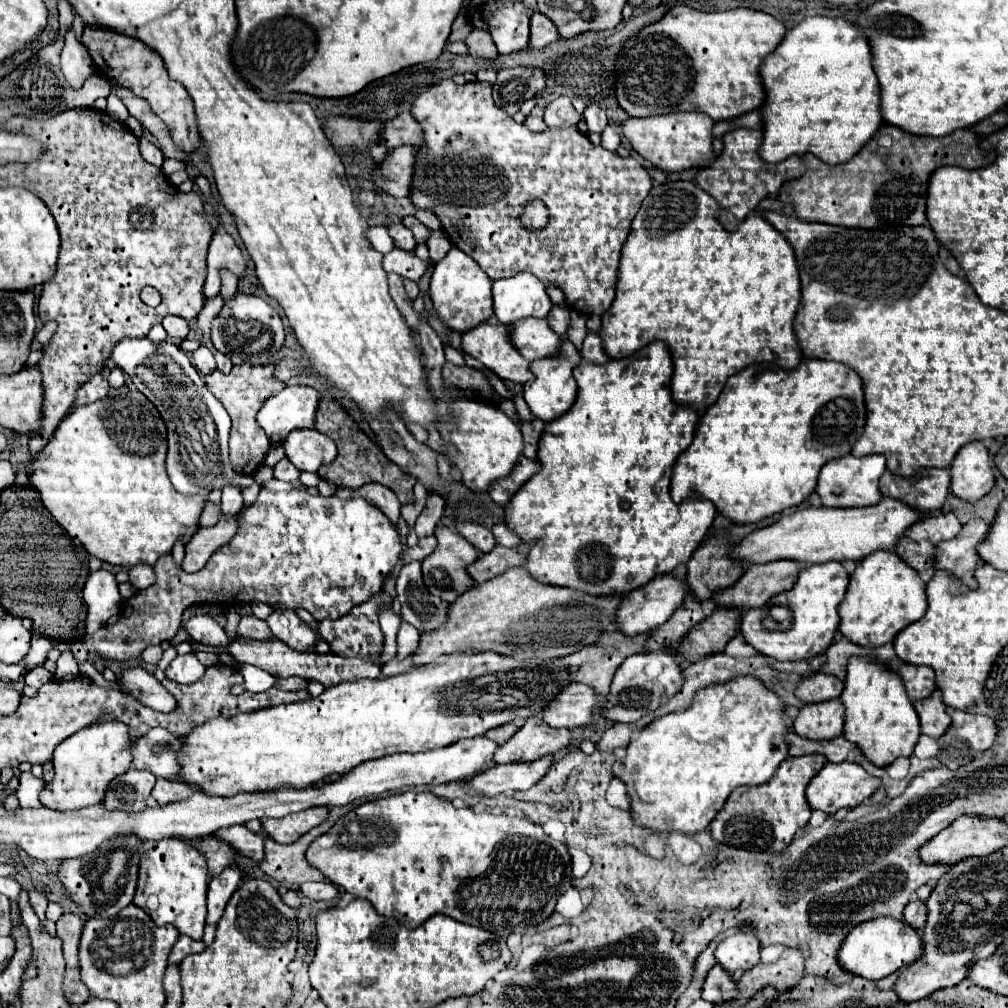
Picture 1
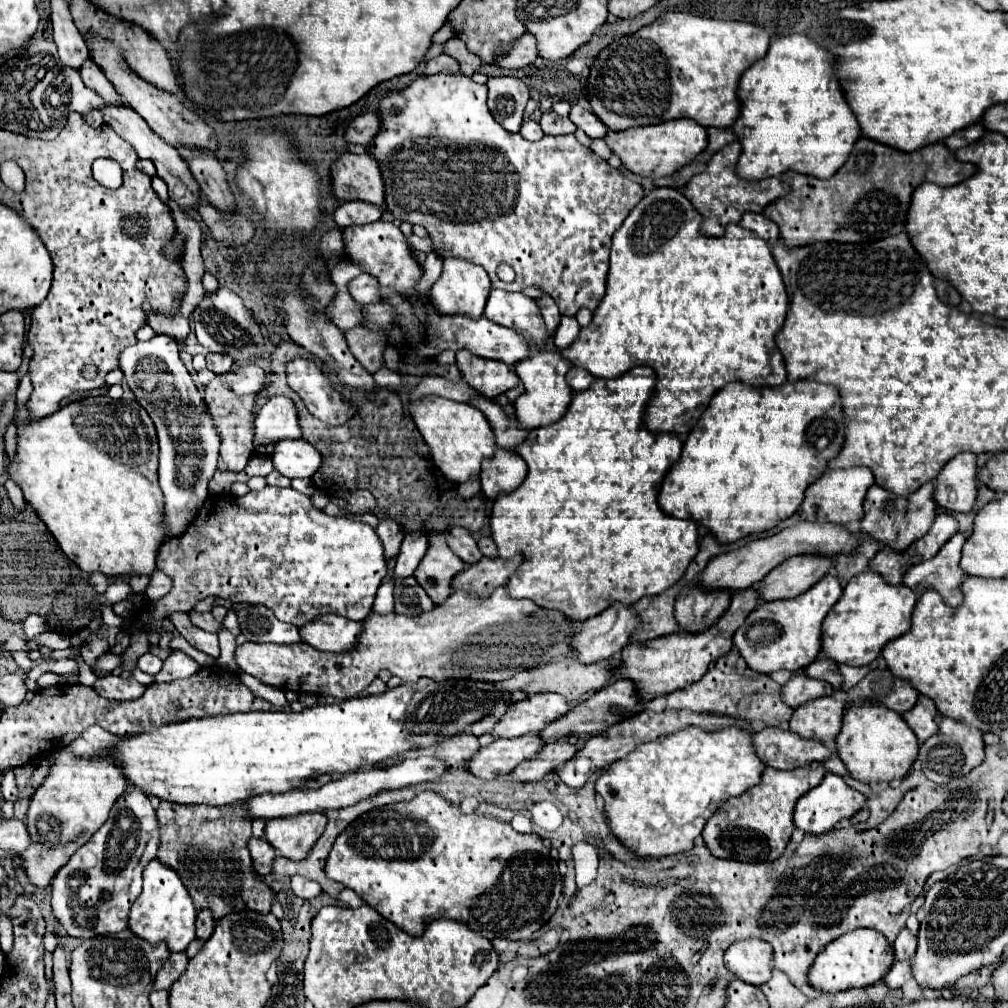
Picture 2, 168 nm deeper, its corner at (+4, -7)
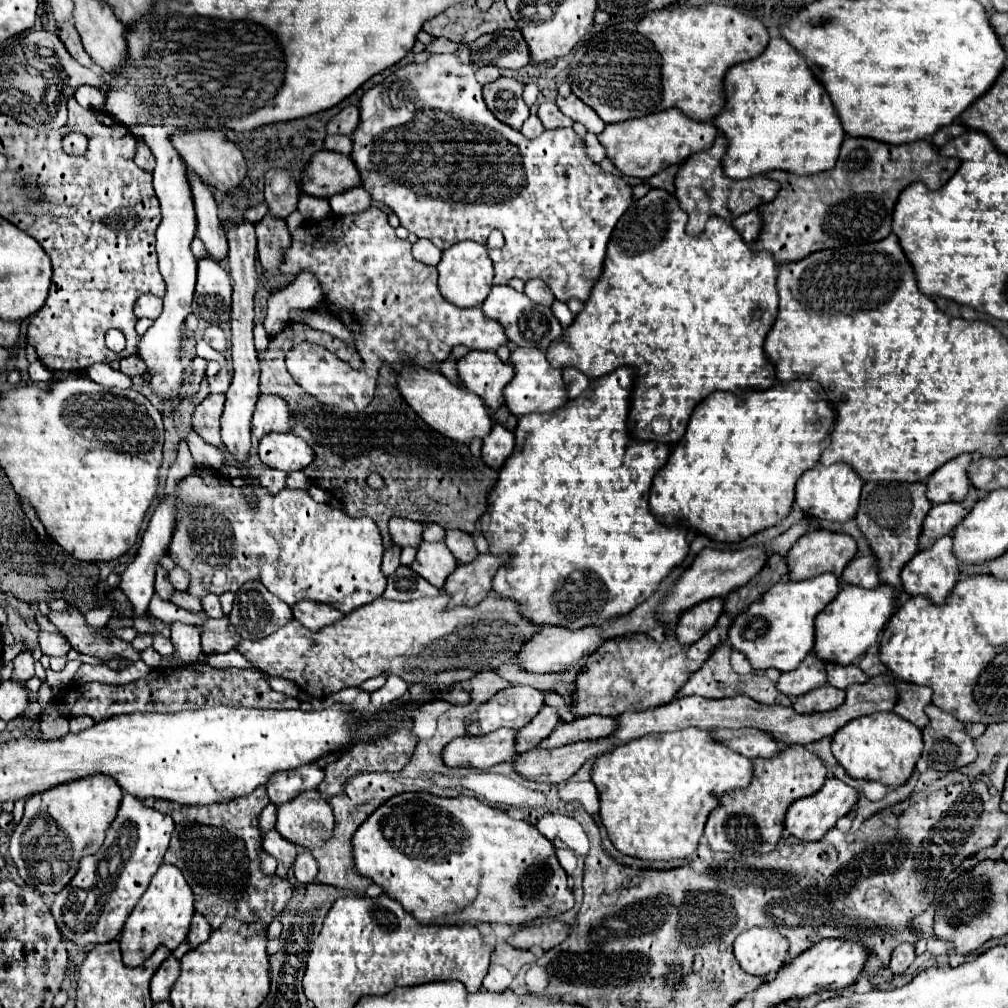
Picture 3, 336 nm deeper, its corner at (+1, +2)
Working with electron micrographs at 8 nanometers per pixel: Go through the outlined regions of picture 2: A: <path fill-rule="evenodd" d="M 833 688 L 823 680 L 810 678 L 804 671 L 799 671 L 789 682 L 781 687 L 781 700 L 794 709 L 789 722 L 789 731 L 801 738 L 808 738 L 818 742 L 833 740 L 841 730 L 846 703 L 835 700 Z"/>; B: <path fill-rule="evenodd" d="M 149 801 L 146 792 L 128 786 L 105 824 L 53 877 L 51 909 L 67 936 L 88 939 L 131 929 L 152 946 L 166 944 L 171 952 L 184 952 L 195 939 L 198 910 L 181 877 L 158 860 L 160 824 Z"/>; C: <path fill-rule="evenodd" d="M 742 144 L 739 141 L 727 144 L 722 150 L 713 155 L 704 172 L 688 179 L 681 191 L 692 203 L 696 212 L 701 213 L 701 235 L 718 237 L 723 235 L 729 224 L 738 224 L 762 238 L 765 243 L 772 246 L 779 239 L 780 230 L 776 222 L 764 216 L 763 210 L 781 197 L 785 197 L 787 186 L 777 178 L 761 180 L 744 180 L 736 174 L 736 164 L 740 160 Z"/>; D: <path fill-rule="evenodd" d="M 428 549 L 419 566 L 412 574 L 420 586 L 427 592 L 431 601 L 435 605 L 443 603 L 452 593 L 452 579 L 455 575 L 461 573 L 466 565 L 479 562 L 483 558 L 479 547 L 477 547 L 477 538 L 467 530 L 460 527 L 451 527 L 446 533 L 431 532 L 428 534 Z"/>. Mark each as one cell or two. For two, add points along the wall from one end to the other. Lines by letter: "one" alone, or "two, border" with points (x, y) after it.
A: two, border (830, 696), (816, 697), (805, 701), (794, 709)
B: two, border (157, 859), (154, 858), (143, 869), (141, 891), (129, 909), (128, 928)
C: two, border (761, 213), (748, 211), (738, 223)
D: two, border (444, 533), (446, 545), (466, 564)

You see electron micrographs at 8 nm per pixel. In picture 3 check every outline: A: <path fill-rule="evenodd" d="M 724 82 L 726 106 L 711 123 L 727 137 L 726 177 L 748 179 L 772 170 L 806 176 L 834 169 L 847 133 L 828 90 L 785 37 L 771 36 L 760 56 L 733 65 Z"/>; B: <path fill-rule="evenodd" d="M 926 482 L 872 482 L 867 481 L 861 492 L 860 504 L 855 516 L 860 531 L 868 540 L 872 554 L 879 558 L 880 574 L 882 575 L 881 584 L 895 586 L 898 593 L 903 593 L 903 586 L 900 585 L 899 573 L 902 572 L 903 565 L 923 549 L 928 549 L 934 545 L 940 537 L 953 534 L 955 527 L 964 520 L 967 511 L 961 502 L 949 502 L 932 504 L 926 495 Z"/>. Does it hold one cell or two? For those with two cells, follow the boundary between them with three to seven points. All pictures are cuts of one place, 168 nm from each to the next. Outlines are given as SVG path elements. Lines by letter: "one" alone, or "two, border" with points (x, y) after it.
A: one
B: two, border (933, 504), (922, 522), (916, 542), (919, 549)

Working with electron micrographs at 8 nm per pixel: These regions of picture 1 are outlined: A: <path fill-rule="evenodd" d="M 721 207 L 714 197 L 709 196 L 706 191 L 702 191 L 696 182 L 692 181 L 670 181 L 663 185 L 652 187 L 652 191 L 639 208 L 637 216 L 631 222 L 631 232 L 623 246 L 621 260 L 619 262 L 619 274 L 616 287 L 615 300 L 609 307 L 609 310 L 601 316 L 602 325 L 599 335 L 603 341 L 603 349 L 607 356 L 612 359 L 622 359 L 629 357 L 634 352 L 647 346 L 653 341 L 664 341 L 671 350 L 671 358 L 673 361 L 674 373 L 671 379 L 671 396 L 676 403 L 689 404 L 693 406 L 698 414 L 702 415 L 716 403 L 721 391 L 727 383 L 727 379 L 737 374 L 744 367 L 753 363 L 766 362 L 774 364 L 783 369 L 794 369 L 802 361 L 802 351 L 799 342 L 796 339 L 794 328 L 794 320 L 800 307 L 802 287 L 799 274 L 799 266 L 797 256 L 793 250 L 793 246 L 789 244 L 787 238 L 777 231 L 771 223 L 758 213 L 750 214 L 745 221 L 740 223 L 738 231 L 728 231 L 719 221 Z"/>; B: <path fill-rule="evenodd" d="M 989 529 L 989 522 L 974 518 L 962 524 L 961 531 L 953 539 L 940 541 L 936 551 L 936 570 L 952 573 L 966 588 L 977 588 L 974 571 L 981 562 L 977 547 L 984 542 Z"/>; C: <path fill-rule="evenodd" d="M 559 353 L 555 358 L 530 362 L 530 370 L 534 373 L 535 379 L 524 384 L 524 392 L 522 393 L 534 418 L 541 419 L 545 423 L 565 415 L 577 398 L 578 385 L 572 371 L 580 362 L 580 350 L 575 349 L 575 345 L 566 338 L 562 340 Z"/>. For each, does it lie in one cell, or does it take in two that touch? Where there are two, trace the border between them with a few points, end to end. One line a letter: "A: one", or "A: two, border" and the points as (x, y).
A: one
B: one
C: one

